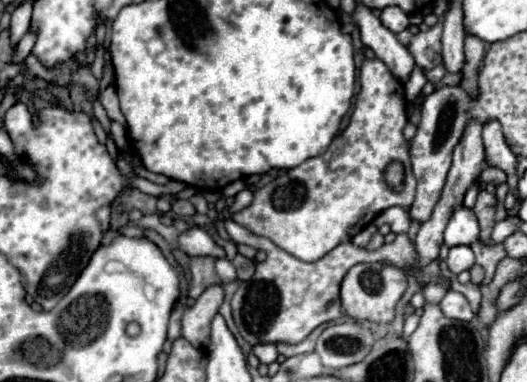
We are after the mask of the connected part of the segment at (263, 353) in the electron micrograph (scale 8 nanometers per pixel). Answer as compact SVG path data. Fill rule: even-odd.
M258 344L252 350L254 350L254 354L258 356L258 360L262 364L272 364L278 358L278 352L276 352L276 346L274 344Z

